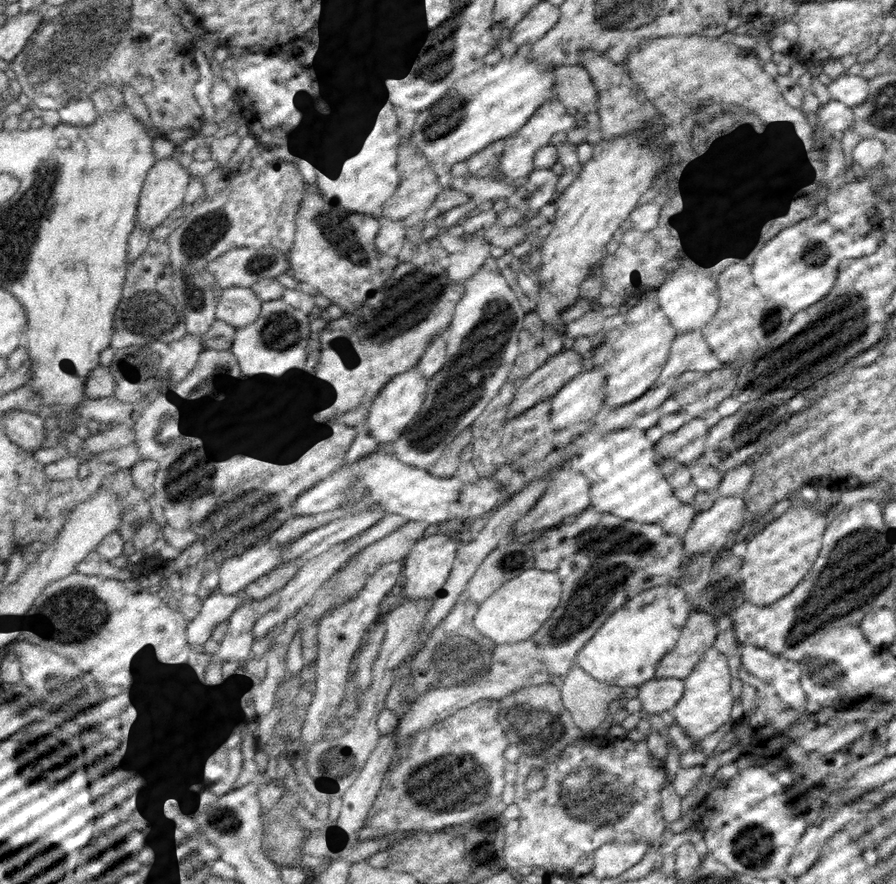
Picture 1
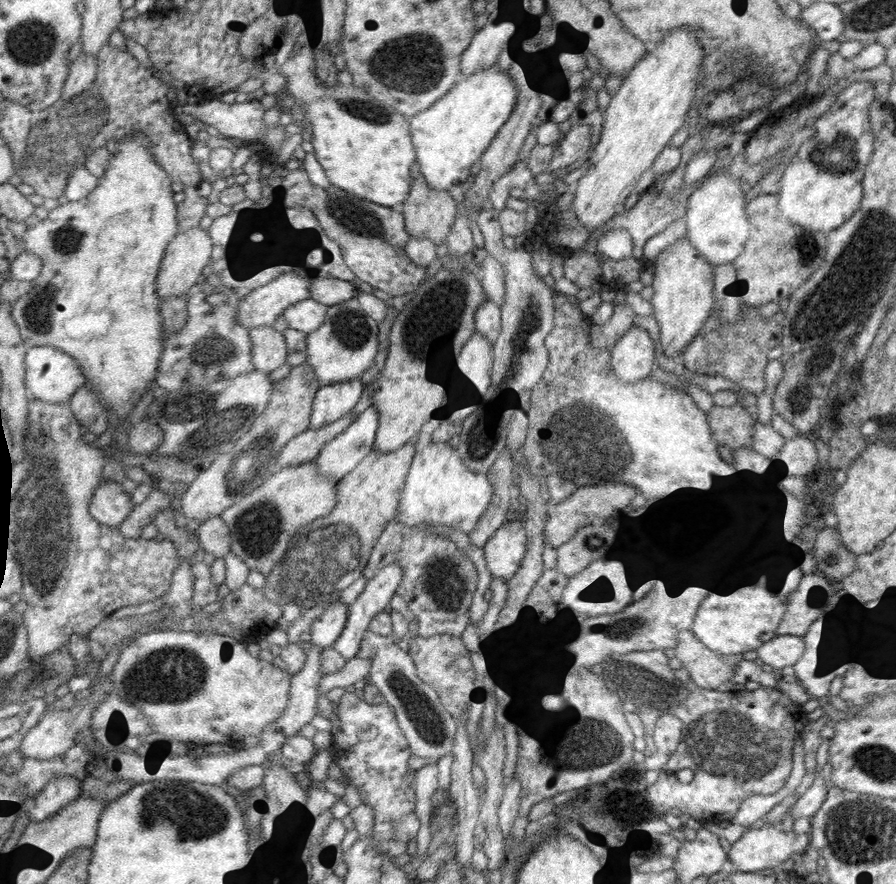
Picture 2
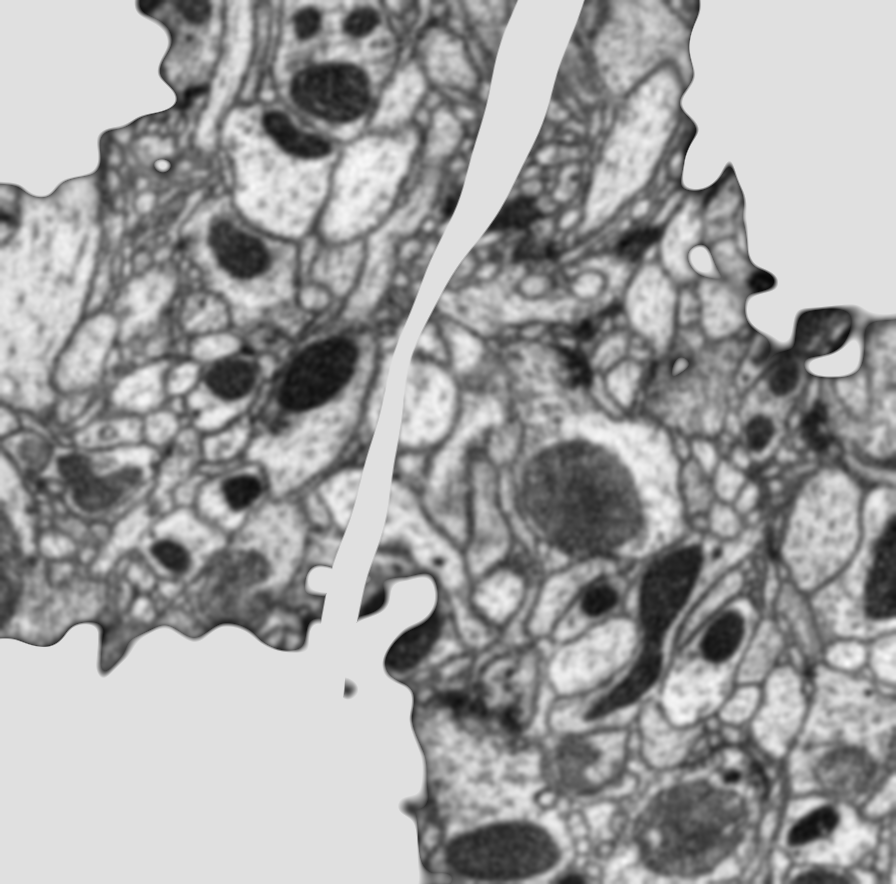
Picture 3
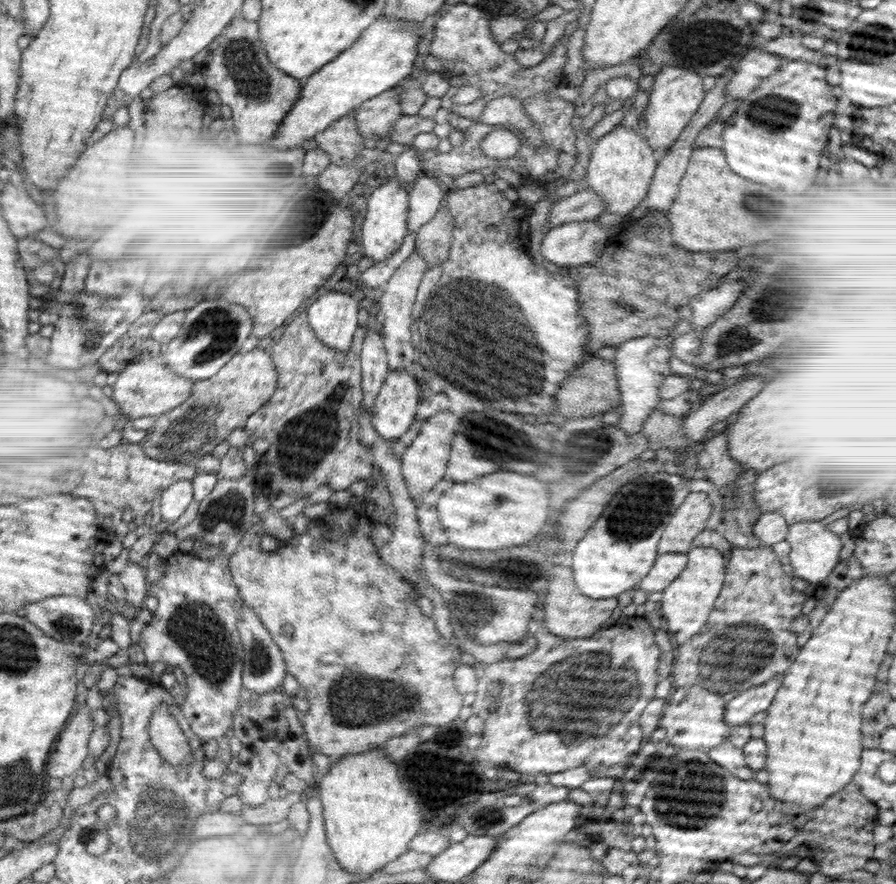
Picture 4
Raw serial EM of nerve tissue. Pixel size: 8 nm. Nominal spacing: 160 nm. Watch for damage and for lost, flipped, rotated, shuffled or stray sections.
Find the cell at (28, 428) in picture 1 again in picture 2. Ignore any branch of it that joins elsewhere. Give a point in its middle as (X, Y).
(111, 506)

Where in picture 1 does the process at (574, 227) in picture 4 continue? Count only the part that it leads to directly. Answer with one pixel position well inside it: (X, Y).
(579, 399)

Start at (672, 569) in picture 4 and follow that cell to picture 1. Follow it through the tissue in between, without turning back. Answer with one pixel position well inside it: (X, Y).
(658, 697)

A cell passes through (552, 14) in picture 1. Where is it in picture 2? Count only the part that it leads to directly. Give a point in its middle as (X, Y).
(482, 53)

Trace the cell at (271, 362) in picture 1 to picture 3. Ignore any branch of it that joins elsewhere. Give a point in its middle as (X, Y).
(226, 388)

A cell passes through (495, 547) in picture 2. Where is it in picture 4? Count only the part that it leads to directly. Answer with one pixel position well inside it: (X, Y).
(396, 404)

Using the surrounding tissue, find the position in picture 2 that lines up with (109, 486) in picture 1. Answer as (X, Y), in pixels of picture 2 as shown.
(187, 541)

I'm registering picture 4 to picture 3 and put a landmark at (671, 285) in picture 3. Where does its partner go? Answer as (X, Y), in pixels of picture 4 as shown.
(642, 181)

